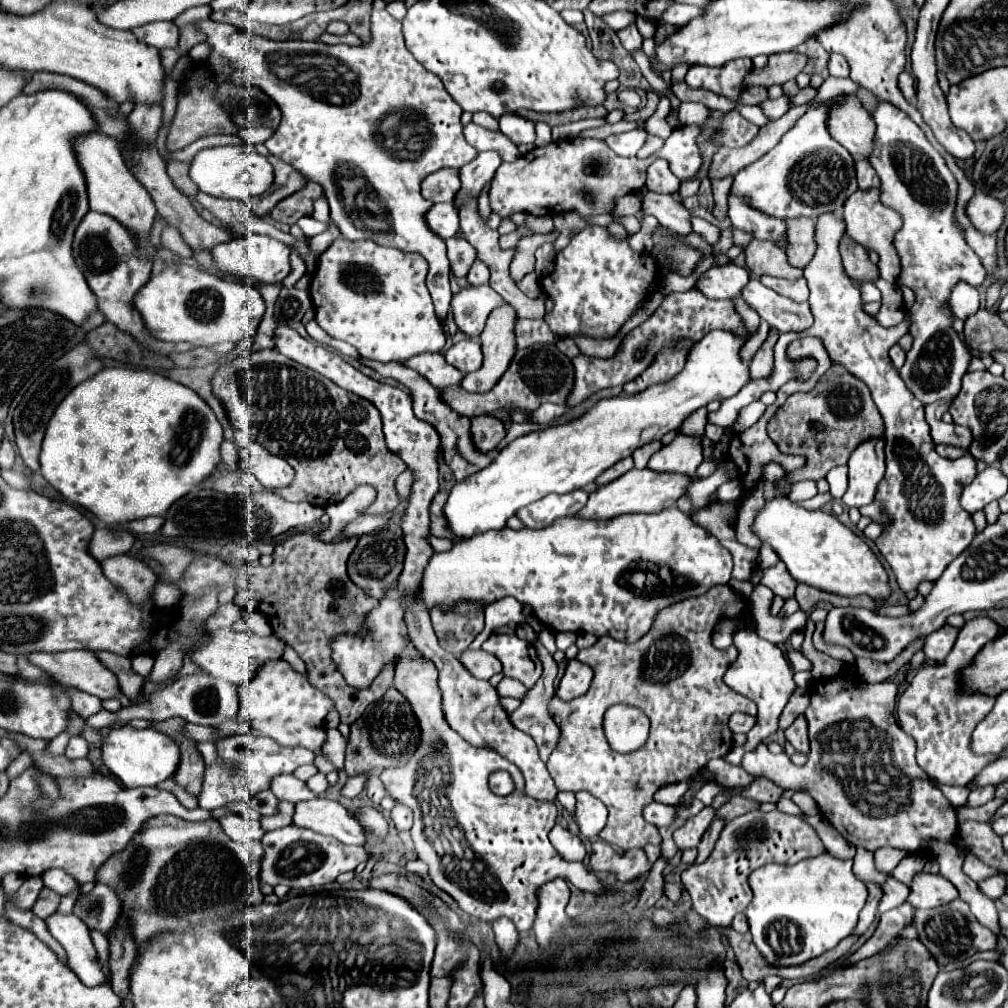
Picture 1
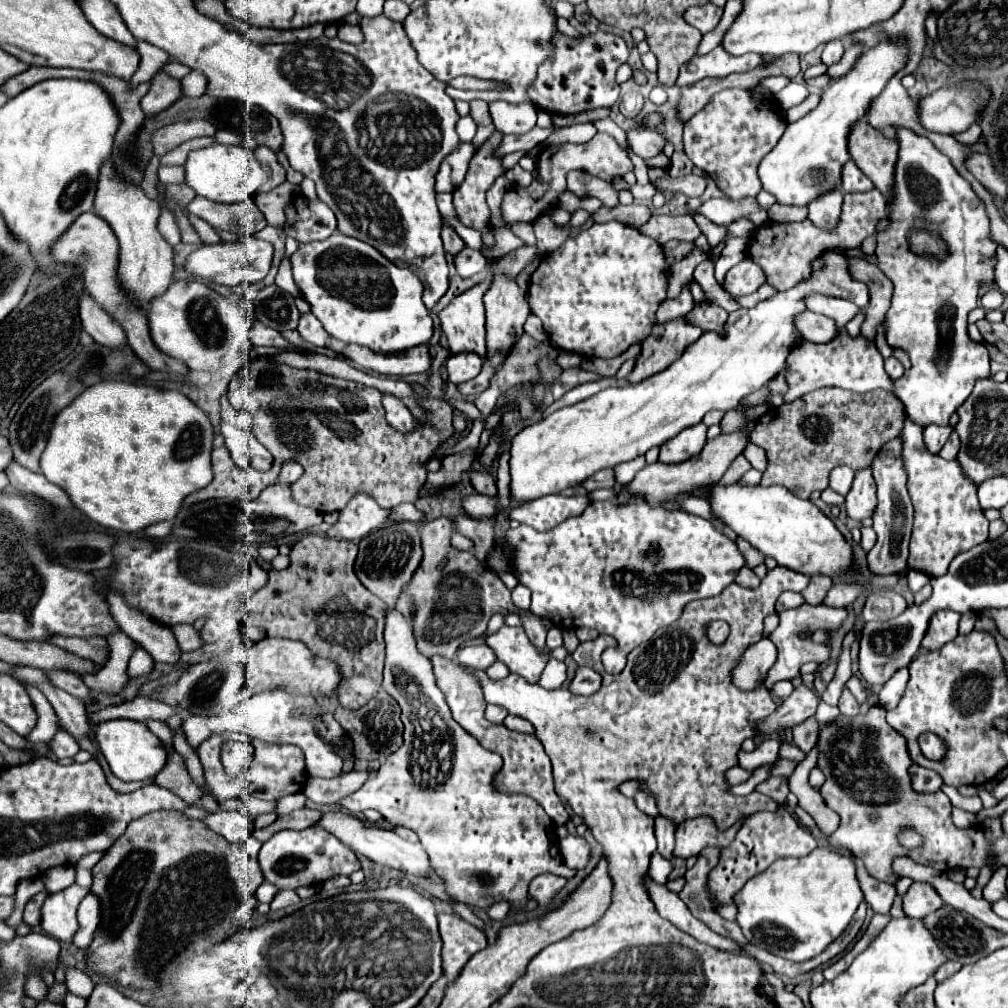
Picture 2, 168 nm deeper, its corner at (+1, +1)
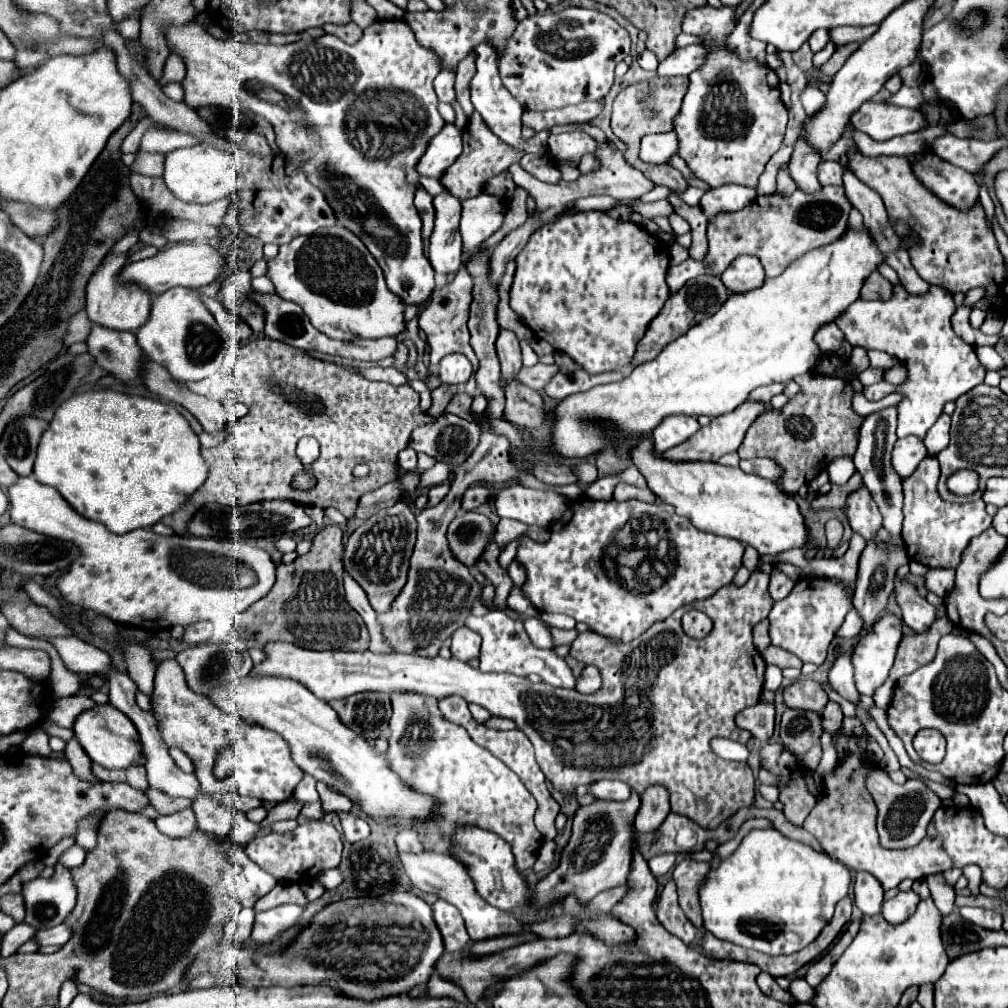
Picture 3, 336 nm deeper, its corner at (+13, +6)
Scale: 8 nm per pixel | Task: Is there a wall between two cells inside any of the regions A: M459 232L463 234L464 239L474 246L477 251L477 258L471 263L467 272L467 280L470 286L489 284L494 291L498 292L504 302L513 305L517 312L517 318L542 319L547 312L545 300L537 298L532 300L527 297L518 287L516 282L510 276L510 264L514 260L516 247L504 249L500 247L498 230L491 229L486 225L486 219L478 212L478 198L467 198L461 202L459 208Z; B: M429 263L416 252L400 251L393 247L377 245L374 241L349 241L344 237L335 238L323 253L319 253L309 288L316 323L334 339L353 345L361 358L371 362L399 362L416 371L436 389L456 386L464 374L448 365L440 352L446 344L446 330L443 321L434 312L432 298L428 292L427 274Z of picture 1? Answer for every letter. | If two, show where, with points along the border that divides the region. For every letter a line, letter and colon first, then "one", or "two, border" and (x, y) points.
A: two, border (477, 258), (489, 270), (489, 283)
B: two, border (439, 352), (423, 351), (403, 358), (399, 362)

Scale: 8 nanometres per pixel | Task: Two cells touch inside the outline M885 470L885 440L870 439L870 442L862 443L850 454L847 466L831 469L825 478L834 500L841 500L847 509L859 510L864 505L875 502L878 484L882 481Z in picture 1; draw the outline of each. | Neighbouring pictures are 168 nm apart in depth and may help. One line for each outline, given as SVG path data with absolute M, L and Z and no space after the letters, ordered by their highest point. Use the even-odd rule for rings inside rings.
M870 439L850 454L847 470L847 490L841 501L847 509L875 502L878 484L882 481L885 465L885 440Z
M838 466L831 469L828 474L825 475L825 478L828 481L832 498L834 500L841 500L844 493L846 493L849 479L849 470L847 470L847 466Z

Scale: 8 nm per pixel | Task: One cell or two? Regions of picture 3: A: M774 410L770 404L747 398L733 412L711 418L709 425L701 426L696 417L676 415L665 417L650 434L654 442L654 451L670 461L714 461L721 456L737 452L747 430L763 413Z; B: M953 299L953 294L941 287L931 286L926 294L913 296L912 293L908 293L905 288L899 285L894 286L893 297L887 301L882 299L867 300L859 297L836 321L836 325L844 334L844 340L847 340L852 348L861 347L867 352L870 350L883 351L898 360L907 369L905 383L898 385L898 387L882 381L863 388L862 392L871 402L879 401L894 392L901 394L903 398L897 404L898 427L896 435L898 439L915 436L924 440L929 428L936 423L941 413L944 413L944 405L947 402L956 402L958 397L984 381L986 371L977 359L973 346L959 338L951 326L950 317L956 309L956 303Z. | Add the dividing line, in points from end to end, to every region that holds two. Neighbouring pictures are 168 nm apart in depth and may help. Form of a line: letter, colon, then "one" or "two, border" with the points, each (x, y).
A: two, border (700, 428), (686, 440), (668, 448), (662, 454)
B: one

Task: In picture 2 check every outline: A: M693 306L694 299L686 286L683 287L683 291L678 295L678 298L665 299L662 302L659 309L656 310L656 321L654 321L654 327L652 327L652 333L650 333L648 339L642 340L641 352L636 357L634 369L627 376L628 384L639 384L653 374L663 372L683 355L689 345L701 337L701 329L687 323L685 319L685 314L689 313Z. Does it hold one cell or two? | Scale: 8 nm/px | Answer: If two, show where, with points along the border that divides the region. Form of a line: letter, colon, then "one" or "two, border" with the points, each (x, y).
A: two, border (684, 317), (674, 317), (669, 321), (654, 325)

